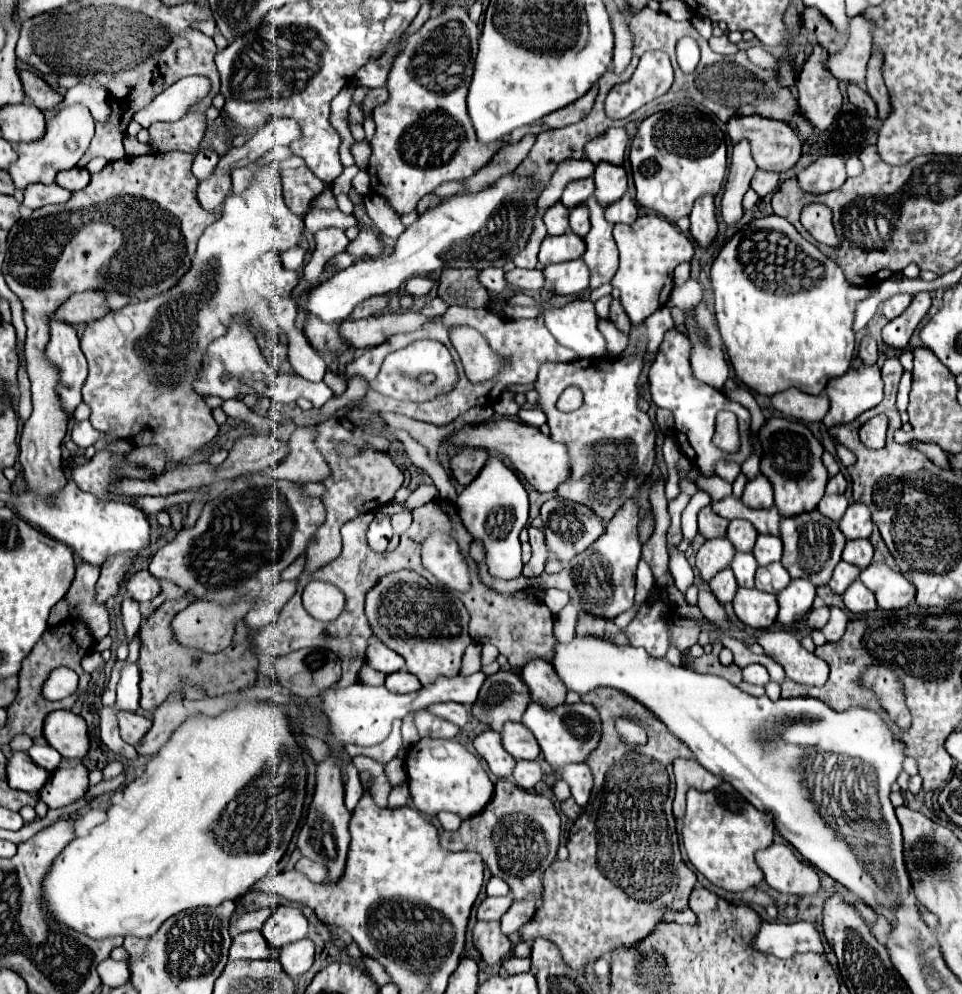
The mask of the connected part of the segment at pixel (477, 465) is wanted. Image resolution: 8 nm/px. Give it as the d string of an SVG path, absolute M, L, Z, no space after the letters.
M465 447L451 457L451 473L457 483L469 485L487 461L487 451L477 447Z

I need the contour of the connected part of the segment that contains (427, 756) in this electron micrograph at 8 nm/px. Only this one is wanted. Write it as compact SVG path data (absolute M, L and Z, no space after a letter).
M421 739L409 747L405 757L407 783L411 789L413 805L427 815L437 815L439 811L451 811L461 819L477 815L491 801L493 783L479 759L471 755L461 743L449 739Z

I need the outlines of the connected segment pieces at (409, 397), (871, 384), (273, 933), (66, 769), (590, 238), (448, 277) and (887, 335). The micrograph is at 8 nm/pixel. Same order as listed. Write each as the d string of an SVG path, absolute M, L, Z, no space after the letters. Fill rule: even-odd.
M415 341L413 345L399 349L391 355L385 357L383 367L379 371L379 375L369 383L369 387L385 397L393 397L397 401L429 401L435 397L437 389L435 387L451 387L457 381L457 369L453 365L453 359L449 355L449 349L445 345L441 345L439 341ZM423 373L433 373L437 375L435 383L423 385L417 381L419 375Z
M863 365L857 371L847 371L843 377L835 377L833 381L827 383L825 395L829 397L829 411L823 419L827 427L839 425L839 423L849 423L863 411L875 407L883 399L883 381L881 381L881 372L879 365Z
M277 905L263 925L263 935L271 947L281 949L287 943L307 937L307 919L297 907Z
M63 759L57 771L51 773L49 781L39 791L41 801L49 809L59 809L75 803L87 791L87 775L89 771L83 767L79 759Z
M589 197L585 201L591 213L591 231L583 237L585 239L585 253L583 259L589 265L591 271L591 289L601 287L603 283L611 283L611 279L617 273L619 253L613 239L613 223L609 223L603 217L603 207L595 197Z
M441 269L439 297L449 305L487 307L491 297L479 281L479 269Z
M929 291L917 293L911 305L905 309L905 313L901 313L901 317L895 317L883 327L883 341L889 347L905 349L913 331L917 329L921 319L927 315L929 307L931 307L931 293Z

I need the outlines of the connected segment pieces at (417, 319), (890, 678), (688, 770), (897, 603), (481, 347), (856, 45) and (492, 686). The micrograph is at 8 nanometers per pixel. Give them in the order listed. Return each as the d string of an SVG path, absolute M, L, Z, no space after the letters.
M403 311L403 313L379 313L365 319L347 319L341 323L339 333L349 343L351 349L375 347L387 341L395 333L409 333L421 329L429 319L419 311Z
M875 667L869 669L861 683L869 689L873 689L883 705L883 709L889 713L891 721L895 721L901 729L908 729L911 725L911 714L905 707L905 697L903 697L903 685L897 679L897 675L891 669L885 667Z
M675 759L673 771L677 779L677 793L673 801L675 817L683 817L685 813L685 793L689 787L695 787L697 791L709 791L723 781L721 777L705 771L695 759Z
M873 561L861 571L859 579L875 593L881 609L903 609L915 599L915 587L901 575L901 571L891 569L885 563Z
M451 327L449 339L459 353L465 375L471 383L493 379L505 364L501 353L489 349L489 343L483 339L483 335L471 327Z
M863 15L853 17L853 21L857 21L857 31L851 33L851 39L841 51L827 53L825 69L829 69L829 73L839 81L863 85L867 61L871 57L871 45L873 45L871 41L875 25Z
M513 671L489 675L473 705L473 715L493 731L501 731L507 721L521 721L529 705L529 689Z

